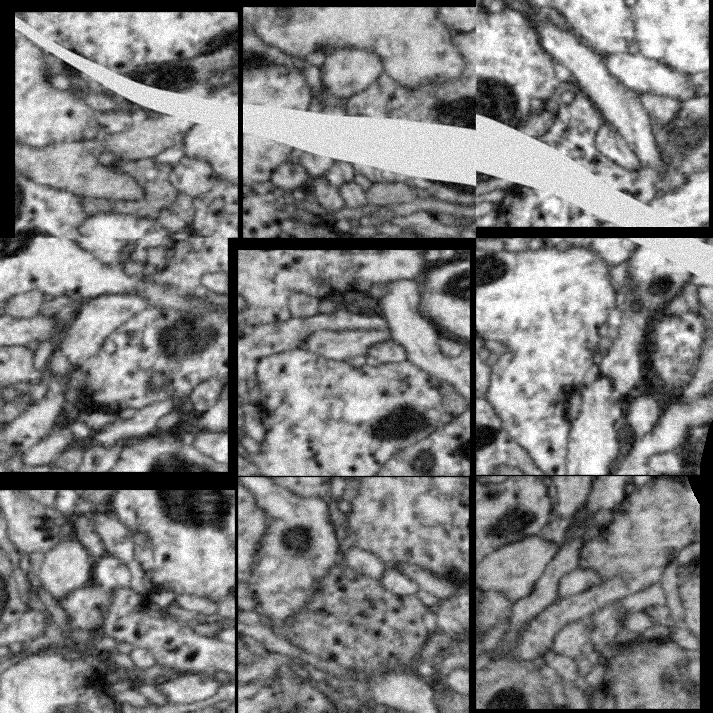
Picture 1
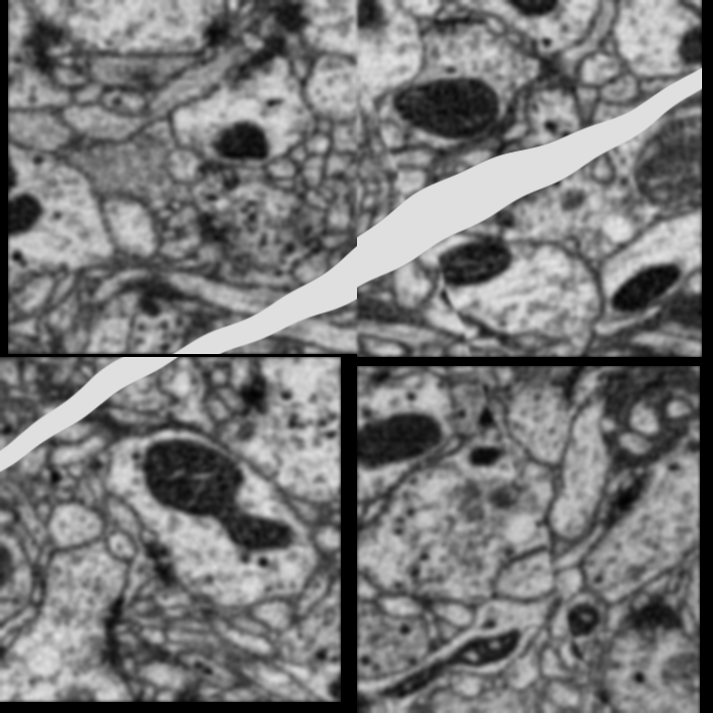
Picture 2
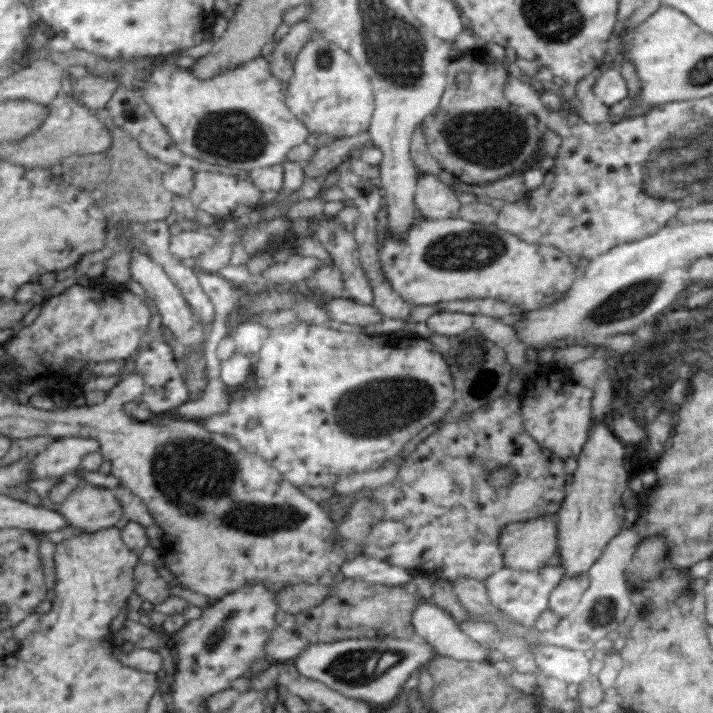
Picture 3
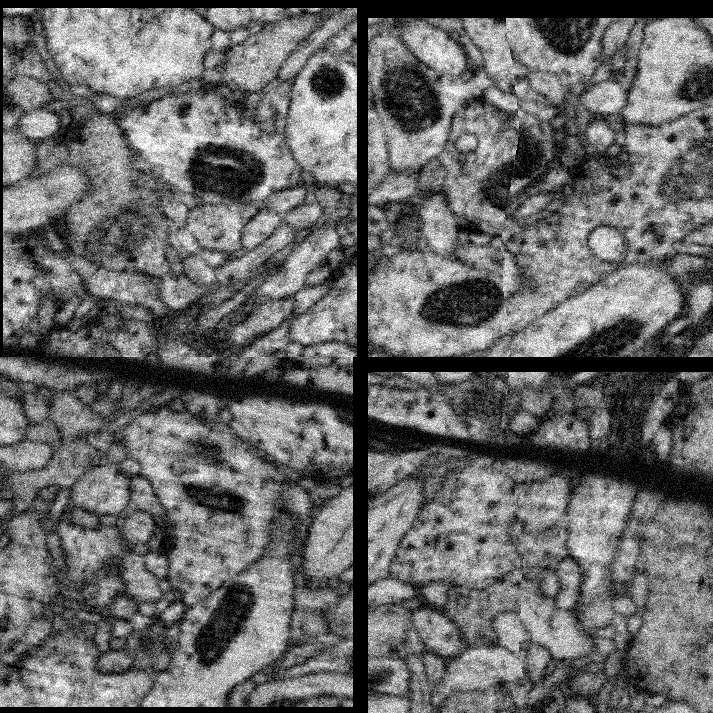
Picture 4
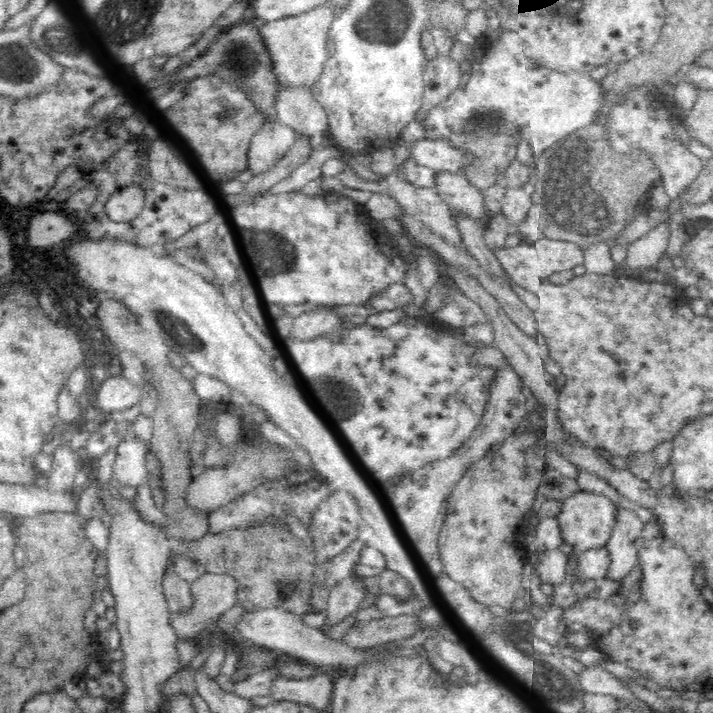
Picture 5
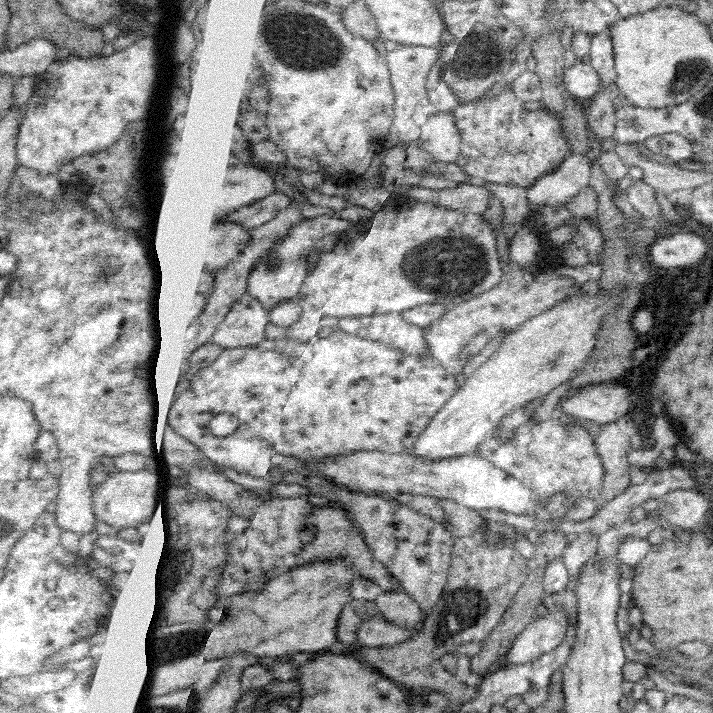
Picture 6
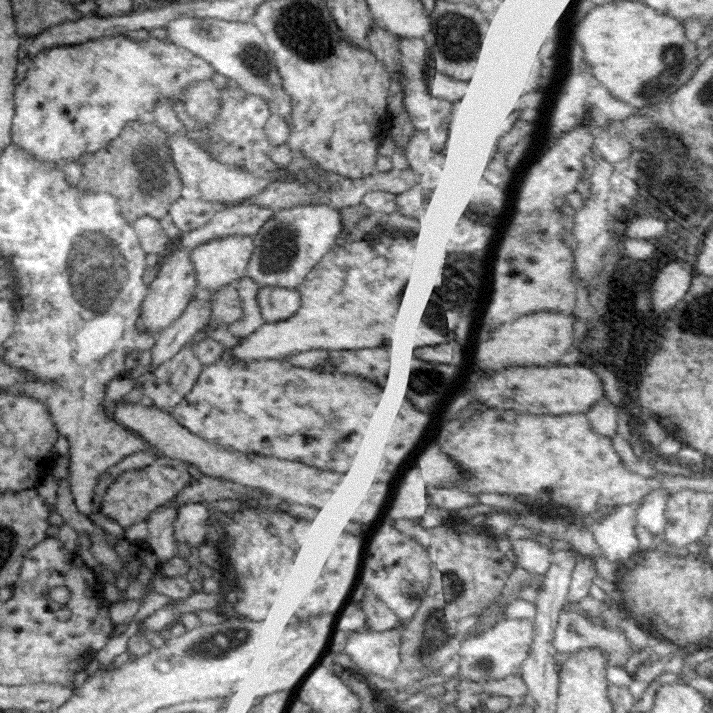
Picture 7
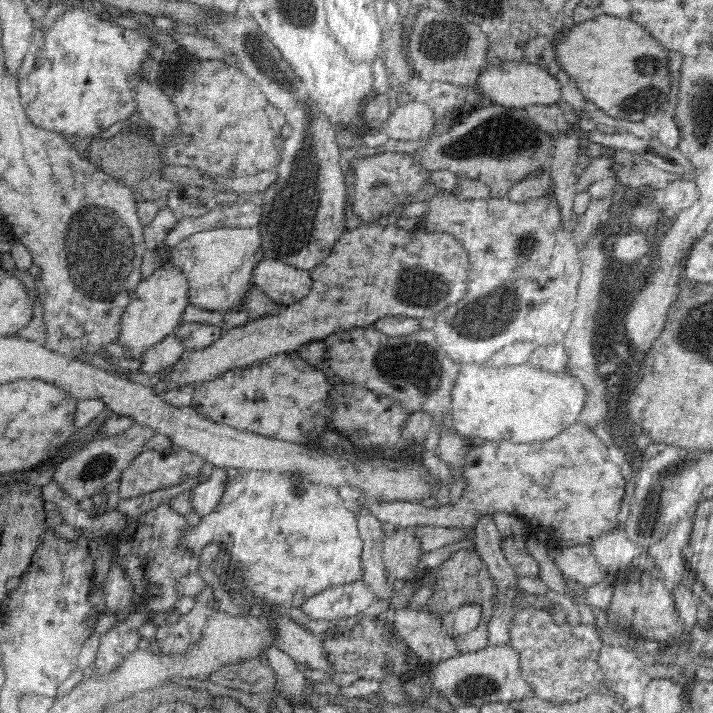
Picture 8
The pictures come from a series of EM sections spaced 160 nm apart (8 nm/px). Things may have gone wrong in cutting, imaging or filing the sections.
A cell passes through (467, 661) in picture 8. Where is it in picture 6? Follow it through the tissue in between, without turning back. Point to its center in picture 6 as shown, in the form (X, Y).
(544, 635)

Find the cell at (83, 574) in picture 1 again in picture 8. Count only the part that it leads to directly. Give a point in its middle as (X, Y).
(151, 471)

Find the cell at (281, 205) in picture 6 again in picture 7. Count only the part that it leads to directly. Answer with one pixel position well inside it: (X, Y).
(245, 219)

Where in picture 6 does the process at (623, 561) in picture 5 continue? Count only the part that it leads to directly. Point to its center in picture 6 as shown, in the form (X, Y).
(90, 387)

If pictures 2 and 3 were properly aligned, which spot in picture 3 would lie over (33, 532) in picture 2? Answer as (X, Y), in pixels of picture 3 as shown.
(41, 525)

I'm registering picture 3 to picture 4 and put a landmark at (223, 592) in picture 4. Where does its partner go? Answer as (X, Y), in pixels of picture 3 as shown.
(223, 599)

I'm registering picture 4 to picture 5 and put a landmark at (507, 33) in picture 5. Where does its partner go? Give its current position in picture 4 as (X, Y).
(199, 83)

